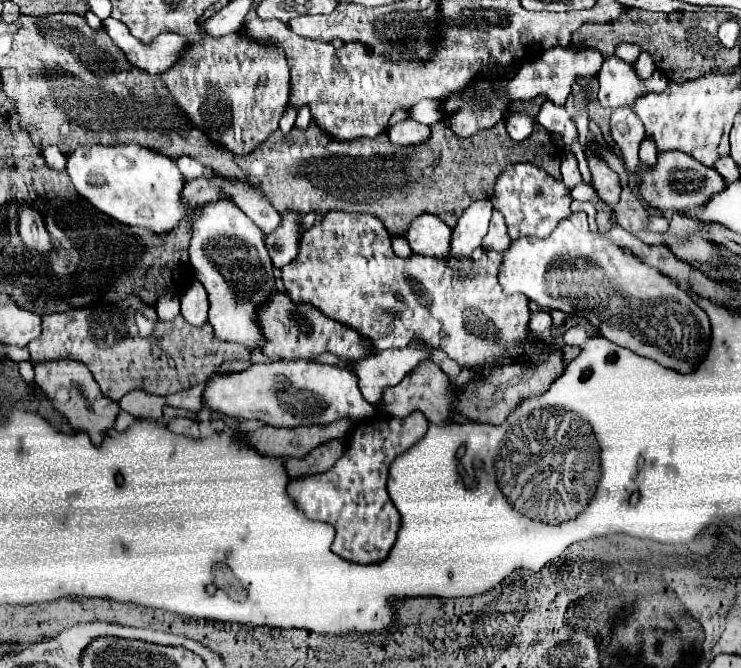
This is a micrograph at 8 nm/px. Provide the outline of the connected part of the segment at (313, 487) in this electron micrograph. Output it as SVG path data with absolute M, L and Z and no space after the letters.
M413 412L405 418L373 416L363 420L347 440L347 452L325 474L291 478L289 490L297 508L311 520L329 522L335 526L335 554L355 564L377 564L385 560L395 534L401 526L401 516L391 504L385 482L387 470L395 456L409 450L427 432L427 418L421 412Z

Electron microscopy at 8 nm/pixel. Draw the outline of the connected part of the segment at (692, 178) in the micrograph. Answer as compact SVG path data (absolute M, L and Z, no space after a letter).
M669 150L657 154L657 164L649 166L641 174L641 186L639 196L653 208L661 210L663 214L671 212L695 212L695 208L701 208L707 198L711 198L715 192L721 192L725 188L725 180L715 172L715 168L707 168L699 164L693 156L687 156L685 152Z

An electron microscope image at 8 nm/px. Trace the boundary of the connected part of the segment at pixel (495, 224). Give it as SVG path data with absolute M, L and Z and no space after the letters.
M493 210L491 224L489 224L489 232L487 232L487 236L483 238L483 248L485 248L485 250L505 252L509 246L511 246L511 238L507 236L505 220L503 220L503 216L501 216L497 210Z

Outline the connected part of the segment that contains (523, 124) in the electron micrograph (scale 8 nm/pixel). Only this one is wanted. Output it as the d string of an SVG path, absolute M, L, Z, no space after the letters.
M511 114L507 116L507 132L513 142L521 142L531 136L535 120L527 114Z

